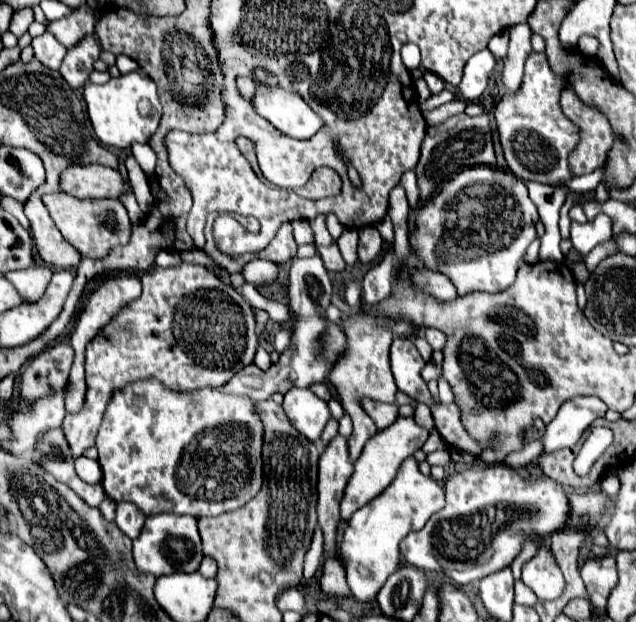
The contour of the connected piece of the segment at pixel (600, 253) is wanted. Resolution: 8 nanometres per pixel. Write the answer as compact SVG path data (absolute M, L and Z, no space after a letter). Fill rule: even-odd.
M608 240L607 242L596 246L584 258L587 270L590 273L593 272L602 259L610 254L618 254L618 252L620 252L620 250L616 248L616 244L614 244L612 240Z

